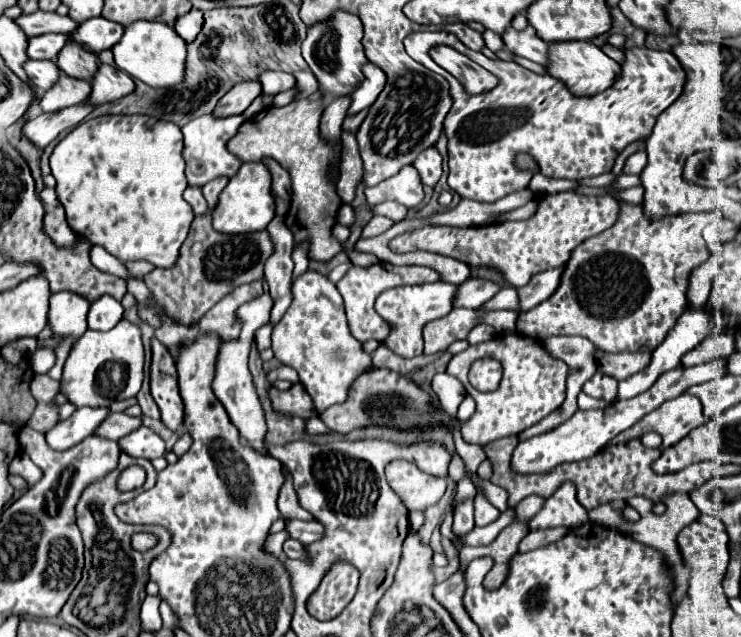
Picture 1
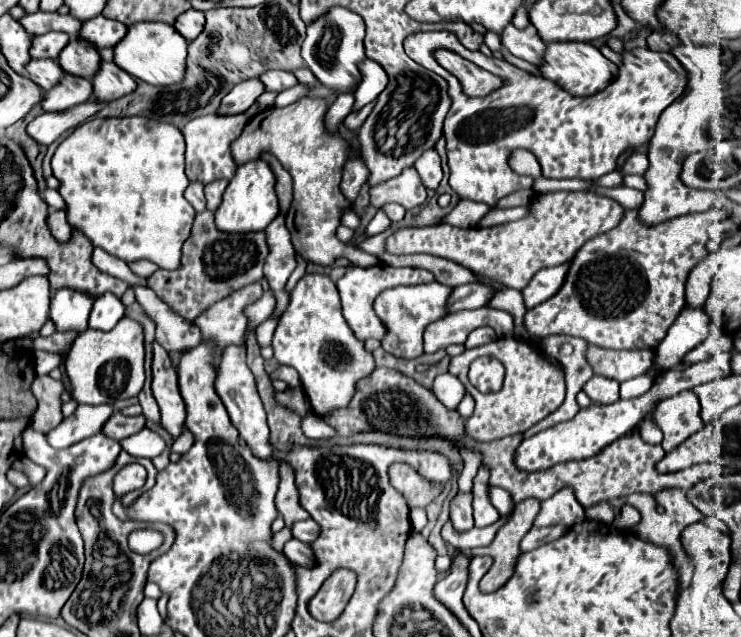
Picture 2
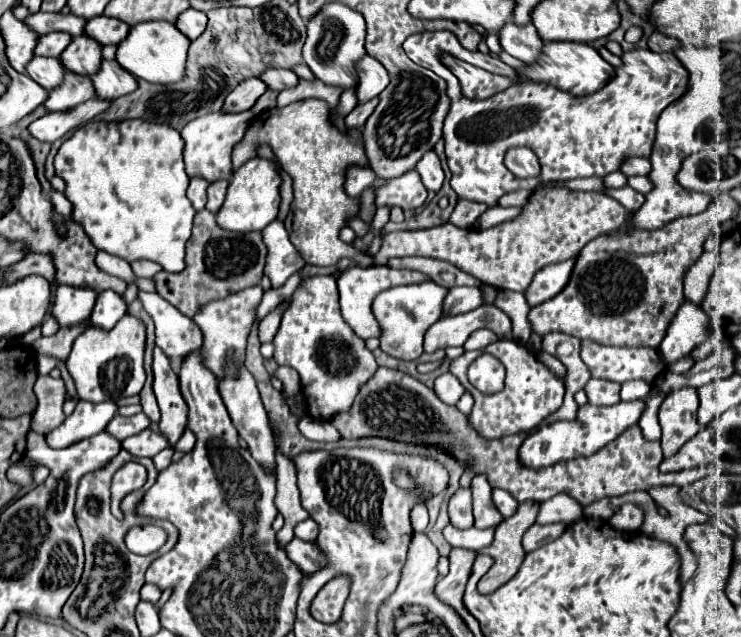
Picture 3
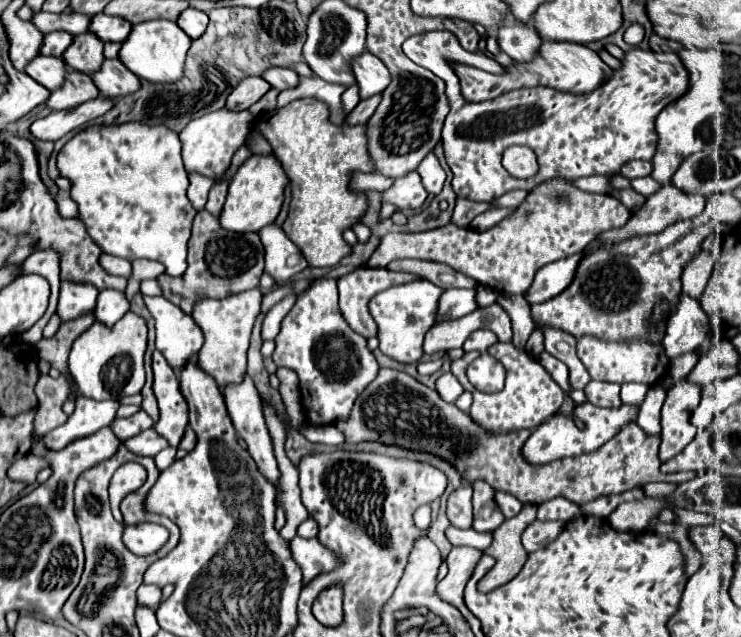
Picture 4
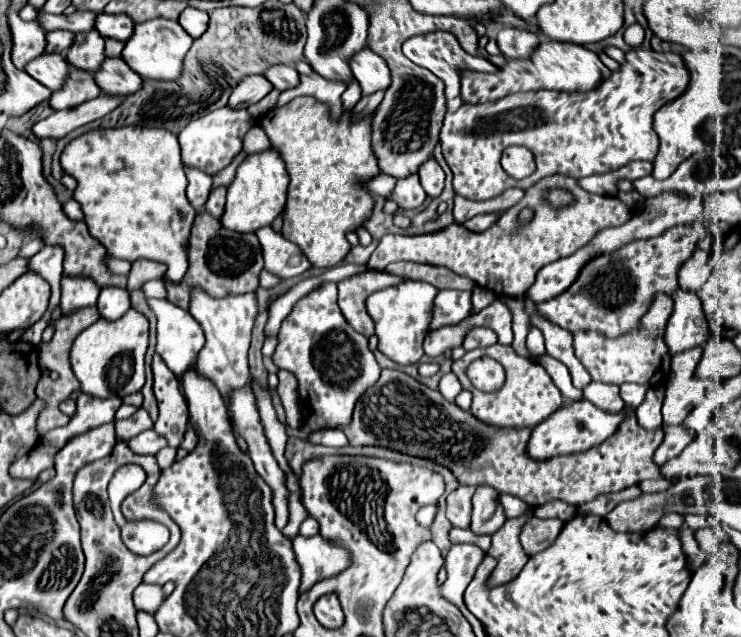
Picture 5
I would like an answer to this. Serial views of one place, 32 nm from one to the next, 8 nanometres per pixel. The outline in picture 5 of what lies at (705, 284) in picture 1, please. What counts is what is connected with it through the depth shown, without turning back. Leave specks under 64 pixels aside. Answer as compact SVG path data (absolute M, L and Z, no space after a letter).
M696 250L688 262L680 268L678 273L679 286L686 291L698 293L703 283L710 276L710 254L704 250Z

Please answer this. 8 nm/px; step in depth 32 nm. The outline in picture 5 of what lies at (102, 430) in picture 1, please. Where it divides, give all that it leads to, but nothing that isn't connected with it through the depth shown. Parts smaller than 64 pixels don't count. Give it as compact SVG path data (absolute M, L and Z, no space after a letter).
M140 408L134 416L130 416L130 418L126 418L126 420L116 420L114 426L116 426L116 436L118 436L120 440L130 440L132 436L136 436L136 434L152 428L154 422L150 420L148 412L146 412L144 408Z

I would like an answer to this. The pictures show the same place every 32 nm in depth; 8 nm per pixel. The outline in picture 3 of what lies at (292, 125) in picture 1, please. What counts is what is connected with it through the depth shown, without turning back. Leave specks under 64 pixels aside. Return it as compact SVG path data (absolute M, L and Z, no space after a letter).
M306 98L292 102L284 108L272 108L248 126L244 138L234 146L233 172L250 158L258 156L260 146L270 146L282 168L294 180L292 200L292 224L288 230L290 240L304 258L306 264L334 266L340 258L350 258L358 266L372 266L372 256L344 244L338 238L338 230L344 226L346 216L358 212L358 200L346 196L342 190L344 172L350 164L366 166L364 148L360 144L360 130L340 134L338 128L328 122L328 104L324 100Z

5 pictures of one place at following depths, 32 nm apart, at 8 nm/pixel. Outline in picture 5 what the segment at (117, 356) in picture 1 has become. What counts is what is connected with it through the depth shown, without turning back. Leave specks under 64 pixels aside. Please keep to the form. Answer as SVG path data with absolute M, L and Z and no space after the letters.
M128 310L116 324L104 324L104 320L88 326L72 344L70 366L80 382L80 392L94 398L128 396L140 392L144 386L144 354L148 348L148 320Z

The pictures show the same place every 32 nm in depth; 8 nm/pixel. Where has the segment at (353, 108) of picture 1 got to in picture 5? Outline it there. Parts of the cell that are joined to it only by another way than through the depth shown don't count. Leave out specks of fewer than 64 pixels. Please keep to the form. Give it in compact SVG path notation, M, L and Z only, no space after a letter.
M364 48L352 58L352 74L362 88L362 96L374 94L378 90L386 90L390 84L390 70L386 62L376 56L370 48Z

